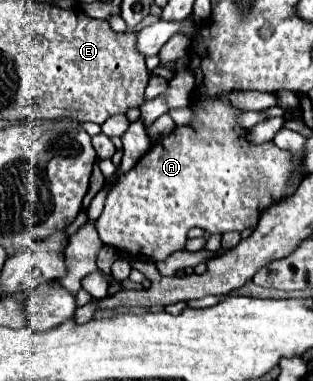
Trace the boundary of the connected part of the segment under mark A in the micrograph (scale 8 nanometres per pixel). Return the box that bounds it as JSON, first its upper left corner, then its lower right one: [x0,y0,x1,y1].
[95,103,293,261]

